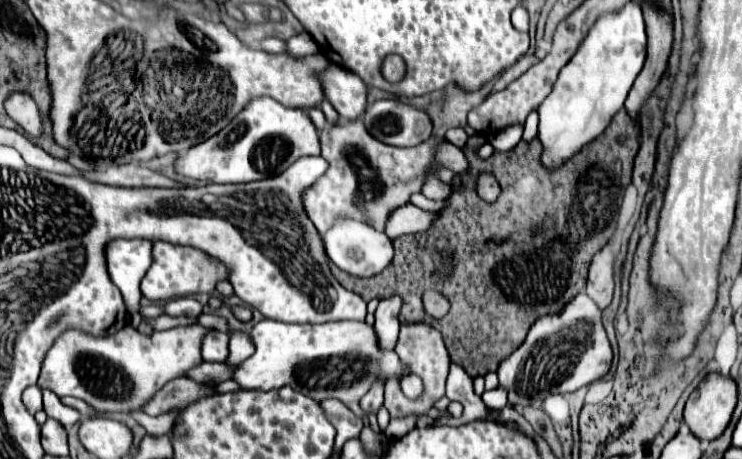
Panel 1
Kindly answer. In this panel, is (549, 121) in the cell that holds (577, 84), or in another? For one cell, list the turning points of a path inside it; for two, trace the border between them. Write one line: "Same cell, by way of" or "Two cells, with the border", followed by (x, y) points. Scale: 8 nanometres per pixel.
Same cell, by way of (571, 106)

